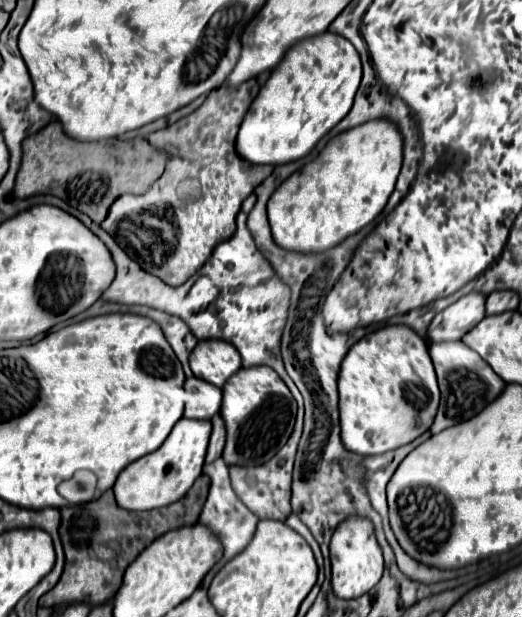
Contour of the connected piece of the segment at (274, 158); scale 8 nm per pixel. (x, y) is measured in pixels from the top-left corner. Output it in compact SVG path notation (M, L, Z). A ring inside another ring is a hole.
M322 32L322 36L300 40L298 44L294 44L294 48L290 48L290 52L286 52L282 64L278 64L272 70L270 78L250 104L236 138L238 154L252 164L274 164L274 166L304 158L316 146L316 142L350 112L354 94L360 86L360 78L362 78L360 56L352 46L352 42L346 40L344 36L334 32Z

